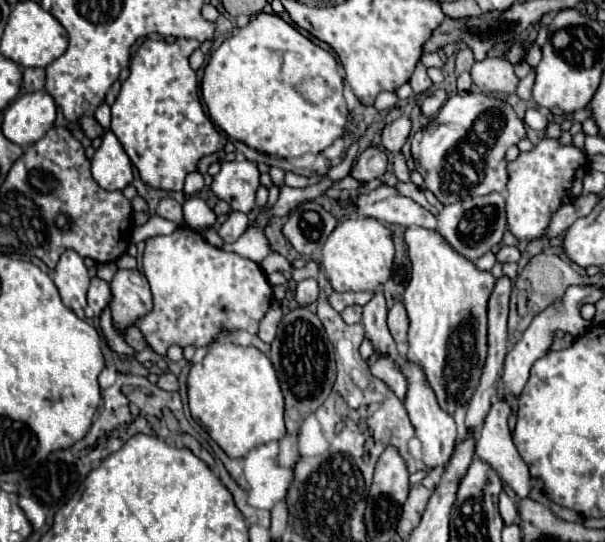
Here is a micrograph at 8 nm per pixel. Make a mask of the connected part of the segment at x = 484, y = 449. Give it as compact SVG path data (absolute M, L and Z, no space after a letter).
M494 400L492 406L490 406L490 412L484 420L484 426L480 430L480 434L476 436L476 454L488 462L498 474L500 478L510 484L514 488L514 492L520 496L520 498L526 498L528 492L530 492L530 474L528 474L528 466L524 464L524 460L520 458L514 442L512 442L512 436L510 436L510 428L508 428L508 416L510 416L510 406L508 402L502 402L502 400Z

